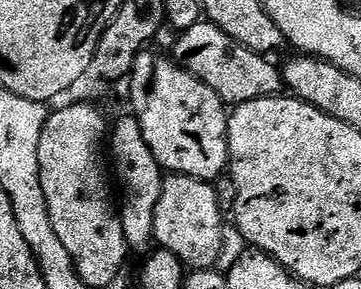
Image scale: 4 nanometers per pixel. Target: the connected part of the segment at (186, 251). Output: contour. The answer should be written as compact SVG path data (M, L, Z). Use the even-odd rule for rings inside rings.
M168 174L163 180L161 201L157 201L154 242L162 250L173 253L187 269L211 269L223 255L223 220L217 193L206 179Z

